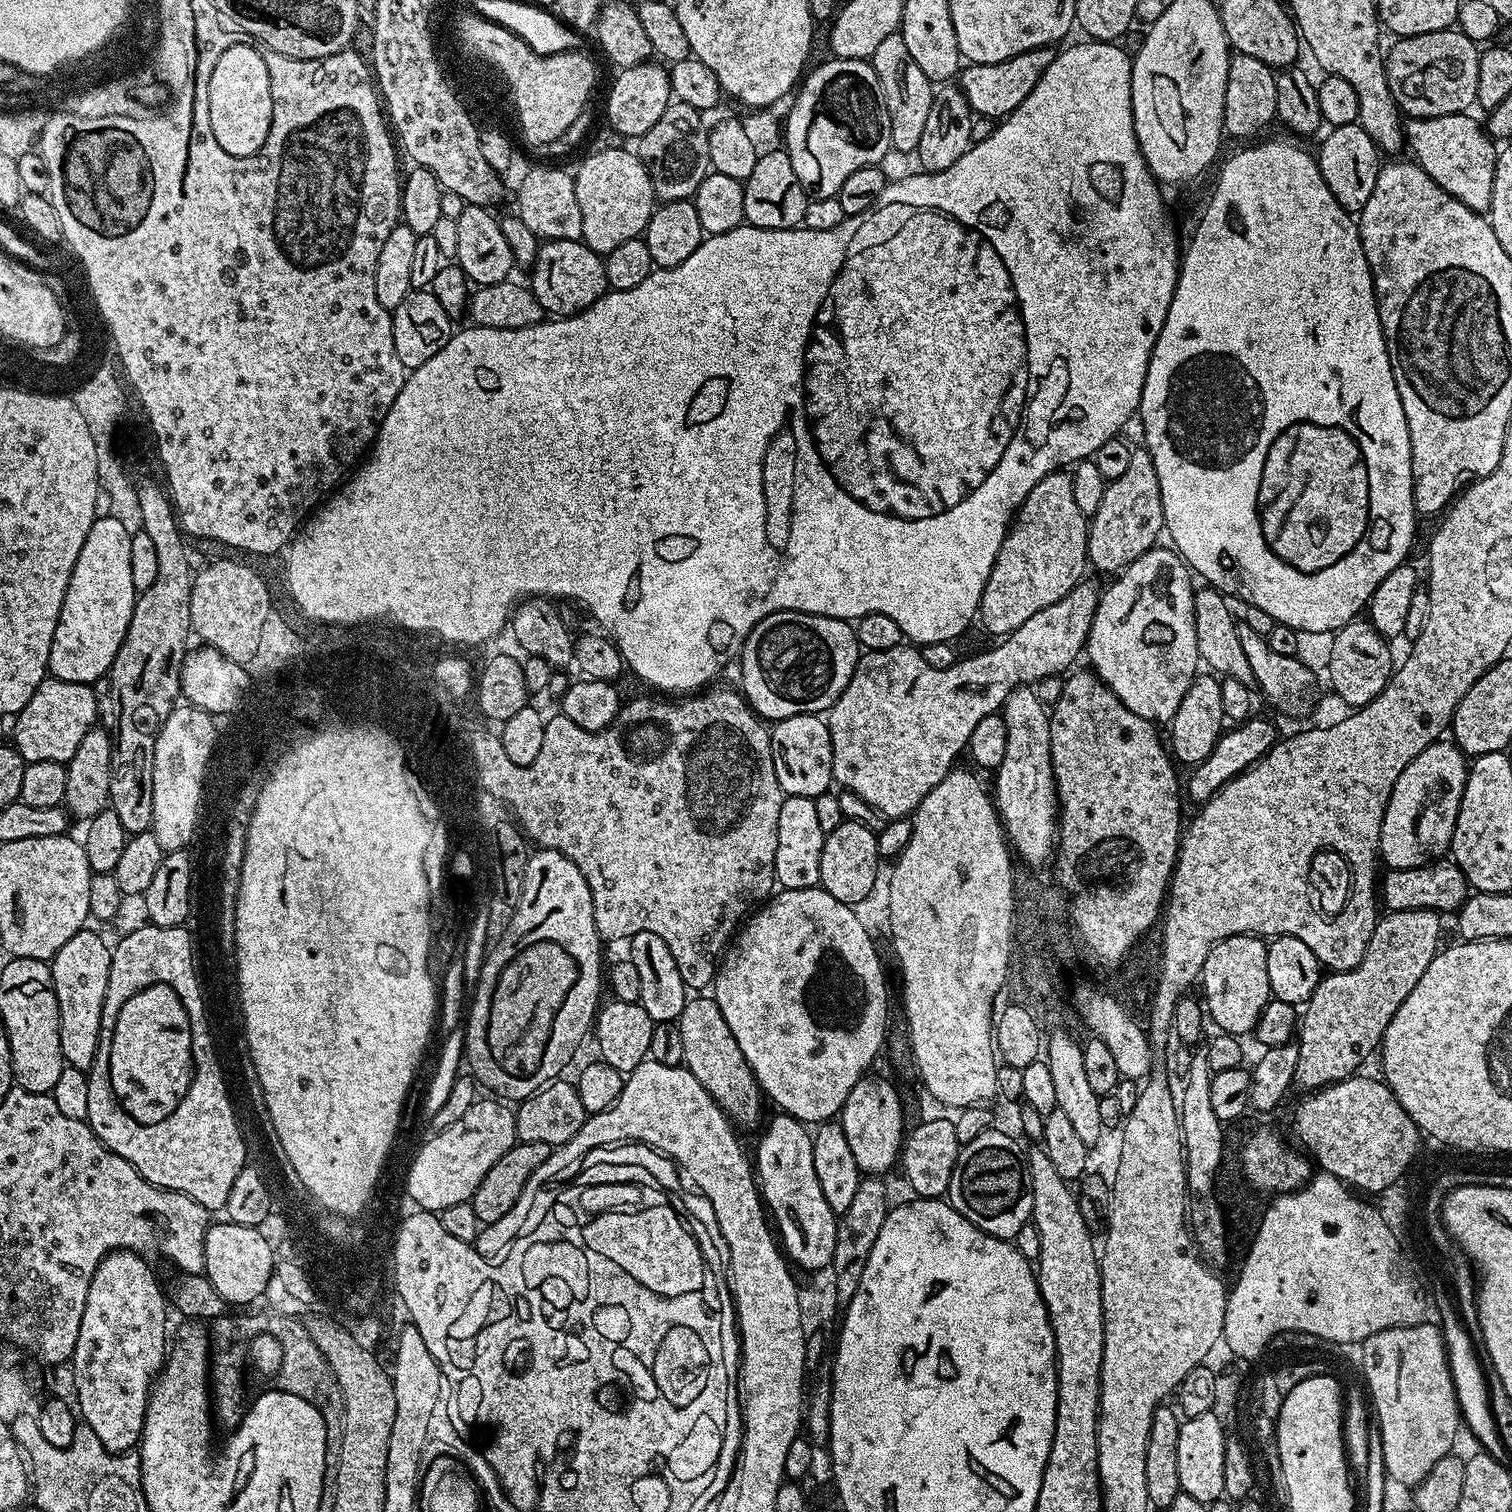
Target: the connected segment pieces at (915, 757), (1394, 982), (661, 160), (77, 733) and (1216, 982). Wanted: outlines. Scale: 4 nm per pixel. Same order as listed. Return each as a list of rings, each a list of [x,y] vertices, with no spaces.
[[[1080,582],[1060,601],[1039,610],[1022,626],[1004,636],[997,648],[968,656],[965,660],[964,657],[957,659],[949,669],[934,669],[912,646],[865,651],[846,690],[842,690],[826,713],[832,743],[833,781],[841,784],[841,789],[861,796],[885,818],[911,817],[922,798],[926,798],[926,794],[953,771],[956,755],[967,749],[970,734],[974,734],[974,726],[978,726],[982,718],[997,715],[1015,688],[1035,685],[1047,676],[1063,673],[1063,668],[1071,669],[1076,655],[1085,651],[1101,593],[1099,587],[1091,588],[1086,583]]]
[[[1424,908],[1422,910],[1410,910],[1409,912],[1388,912],[1387,914],[1381,915],[1376,921],[1376,929],[1368,941],[1366,954],[1362,958],[1362,962],[1359,966],[1346,970],[1345,972],[1329,971],[1327,975],[1321,979],[1320,984],[1314,990],[1314,994],[1308,999],[1308,1003],[1303,1005],[1302,1015],[1298,1020],[1298,1040],[1300,1036],[1300,1045],[1297,1043],[1294,1048],[1294,1051],[1298,1054],[1295,1078],[1295,1083],[1297,1085],[1301,1084],[1304,1090],[1325,1088],[1327,1084],[1336,1084],[1339,1080],[1345,1080],[1348,1076],[1355,1076],[1361,1071],[1360,1063],[1362,1063],[1375,1048],[1377,1051],[1377,1049],[1381,1047],[1386,1026],[1394,1018],[1398,1006],[1407,998],[1410,994],[1410,990],[1414,990],[1414,986],[1418,986],[1418,978],[1422,978],[1422,974],[1426,974],[1426,966],[1430,966],[1430,962],[1436,957],[1436,953],[1441,947],[1440,920],[1441,917],[1437,915],[1437,913],[1428,912]]]
[[[683,102],[669,103],[668,109],[635,141],[634,151],[640,161],[648,166],[648,173],[660,202],[669,200],[686,200],[695,197],[698,186],[710,171],[712,159],[708,145],[709,129],[704,128],[696,104]]]
[[[46,678],[34,690],[21,712],[16,713],[12,728],[14,747],[20,751],[25,762],[58,762],[67,765],[78,750],[78,742],[97,723],[96,696],[93,685],[66,682],[55,678]]]
[[[1251,934],[1227,936],[1226,939],[1212,945],[1202,973],[1202,1000],[1211,1023],[1213,1020],[1220,1027],[1217,1029],[1221,1033],[1244,1038],[1247,1032],[1249,1035],[1255,1029],[1262,1010],[1272,996],[1270,974],[1266,974],[1267,953],[1265,941]]]

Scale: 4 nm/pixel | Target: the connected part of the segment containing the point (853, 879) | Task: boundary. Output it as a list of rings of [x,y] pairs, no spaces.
[[[845,820],[838,830],[827,833],[822,846],[819,887],[828,891],[839,902],[859,906],[876,884],[876,867],[882,857],[876,845],[877,833],[857,820]]]

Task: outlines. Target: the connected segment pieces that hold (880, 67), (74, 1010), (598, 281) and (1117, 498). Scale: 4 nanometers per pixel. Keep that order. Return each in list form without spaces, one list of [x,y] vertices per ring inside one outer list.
[[[899,31],[890,34],[874,50],[870,57],[873,70],[878,74],[878,82],[882,86],[882,98],[886,102],[886,110],[890,114],[890,142],[895,151],[915,153],[918,138],[922,138],[922,126],[926,126],[926,118],[930,114],[930,102],[934,91],[933,81],[922,74],[918,62],[910,55],[904,37]]]
[[[81,930],[66,942],[58,950],[58,954],[50,961],[52,969],[52,985],[58,998],[58,1010],[60,1011],[60,1041],[62,1042],[62,1054],[65,1061],[71,1067],[81,1070],[91,1068],[96,1051],[100,1045],[100,1027],[102,1026],[102,1006],[106,998],[106,986],[110,978],[110,962],[112,961],[112,948],[96,932]]]
[[[545,240],[536,263],[530,269],[530,287],[545,313],[557,317],[585,312],[599,296],[609,291],[601,253],[590,250],[578,240]]]
[[[1139,447],[1132,449],[1125,473],[1105,485],[1098,510],[1089,519],[1087,563],[1100,572],[1123,572],[1142,554],[1157,547],[1156,538],[1165,529],[1161,487],[1153,458],[1145,447]]]

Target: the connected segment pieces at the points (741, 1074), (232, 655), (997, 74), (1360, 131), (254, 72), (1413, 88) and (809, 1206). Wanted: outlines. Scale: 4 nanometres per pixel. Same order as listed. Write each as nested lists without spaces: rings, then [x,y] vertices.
[[[708,994],[697,995],[700,996],[697,1000],[689,999],[678,1021],[685,1050],[683,1067],[692,1072],[698,1082],[702,1082],[702,1086],[714,1097],[717,1106],[733,1125],[741,1129],[752,1128],[756,1123],[761,1123],[760,1115],[764,1112],[764,1104],[766,1105],[760,1083],[750,1070],[738,1042],[734,1042],[734,1034],[730,1034],[730,1026],[726,1026],[722,1010],[711,995],[704,995]]]
[[[216,560],[204,569],[197,571],[192,577],[192,593],[190,594],[190,622],[192,632],[200,635],[205,645],[220,651],[226,658],[236,663],[248,665],[258,650],[262,638],[261,627],[268,611],[274,608],[272,596],[268,593],[268,584],[248,564],[240,560]]]
[[[1051,47],[1026,50],[1022,54],[1014,54],[1014,58],[1006,58],[1006,62],[990,62],[989,64],[968,64],[959,73],[958,86],[966,94],[966,102],[973,113],[980,116],[1009,116],[1022,102],[1026,102],[1026,94],[1038,86],[1038,78],[1046,74],[1046,66],[1050,66],[1054,52]]]
[[[1359,123],[1338,126],[1329,133],[1320,152],[1318,151],[1320,173],[1322,178],[1326,178],[1326,186],[1330,186],[1330,194],[1338,198],[1340,205],[1349,214],[1359,213],[1366,206],[1370,194],[1374,194],[1376,179],[1382,167],[1381,153],[1370,134],[1366,134],[1366,130]]]
[[[232,43],[215,63],[207,92],[210,128],[218,146],[234,157],[250,157],[257,153],[266,142],[274,110],[270,74],[263,53],[248,44]]]
[[[1458,30],[1418,34],[1395,41],[1396,49],[1386,56],[1388,85],[1401,109],[1416,104],[1416,96],[1424,110],[1433,104],[1435,115],[1458,116],[1476,104],[1478,94],[1478,62],[1481,49],[1477,41],[1466,38]]]
[[[776,1114],[766,1124],[763,1125],[760,1145],[756,1148],[754,1168],[758,1173],[758,1188],[774,1221],[779,1243],[787,1259],[797,1269],[827,1268],[836,1252],[838,1216],[830,1210],[822,1194],[822,1186],[818,1186],[818,1174],[814,1174],[813,1133],[801,1121],[787,1114]]]

